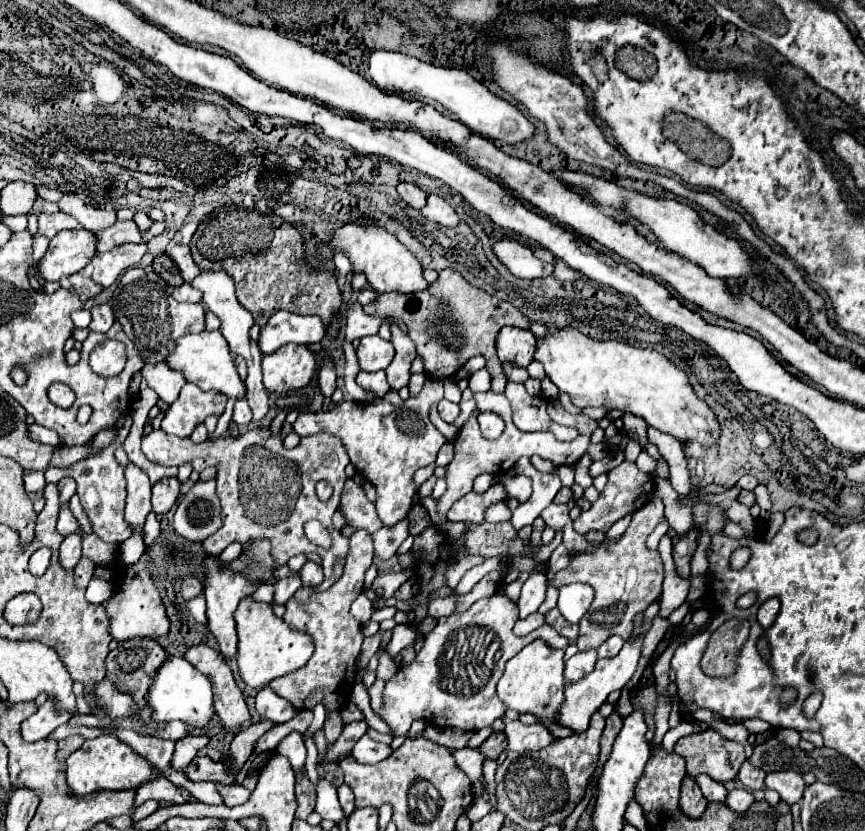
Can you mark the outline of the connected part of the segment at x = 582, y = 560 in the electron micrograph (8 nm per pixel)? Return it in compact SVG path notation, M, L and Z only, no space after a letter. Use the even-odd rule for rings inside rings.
M652 497L646 507L638 509L632 515L632 523L616 543L602 543L590 553L572 555L572 561L566 569L560 569L554 579L548 579L548 585L562 587L568 583L588 583L594 589L594 601L588 613L580 619L576 647L584 649L598 649L610 635L620 635L622 639L630 639L634 629L634 617L644 611L652 601L656 601L662 593L664 581L664 567L658 551L650 551L646 547L646 537L654 531L654 527L664 517L664 503L660 497Z

